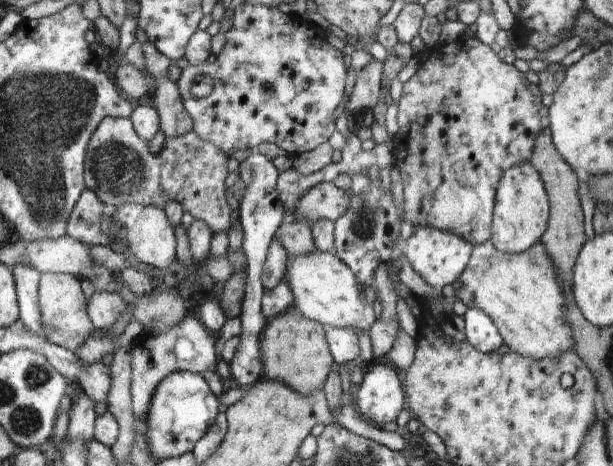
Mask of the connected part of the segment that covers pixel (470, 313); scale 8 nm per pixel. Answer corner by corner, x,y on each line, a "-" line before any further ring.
468,308
460,319
467,340
479,351
490,353
503,344
503,336
492,318
482,310

